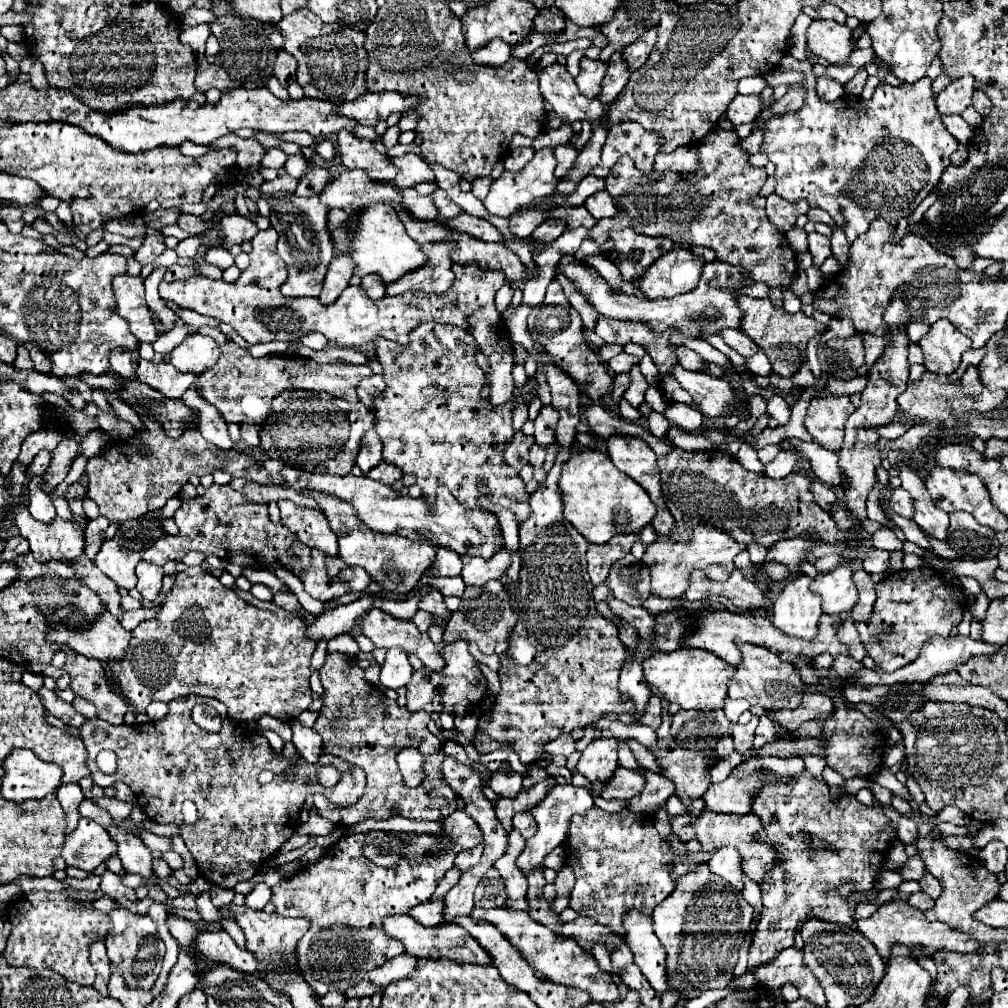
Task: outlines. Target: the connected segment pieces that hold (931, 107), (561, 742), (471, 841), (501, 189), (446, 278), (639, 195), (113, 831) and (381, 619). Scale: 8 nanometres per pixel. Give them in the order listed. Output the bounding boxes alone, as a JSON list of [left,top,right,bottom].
[[761,54,957,244],[545,734,575,756],[273,810,481,996],[483,148,557,216],[387,244,453,294],[523,128,797,308],[107,824,157,881],[361,608,445,672]]

